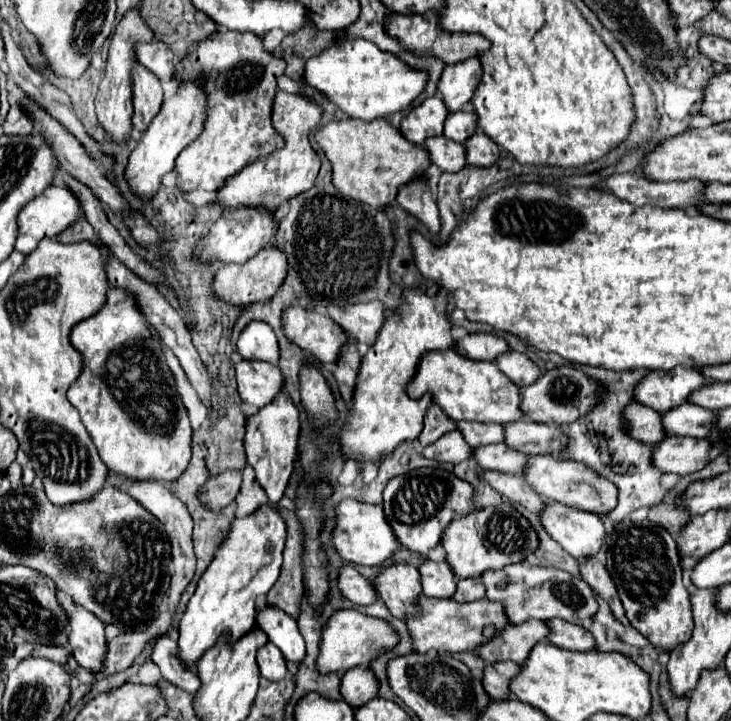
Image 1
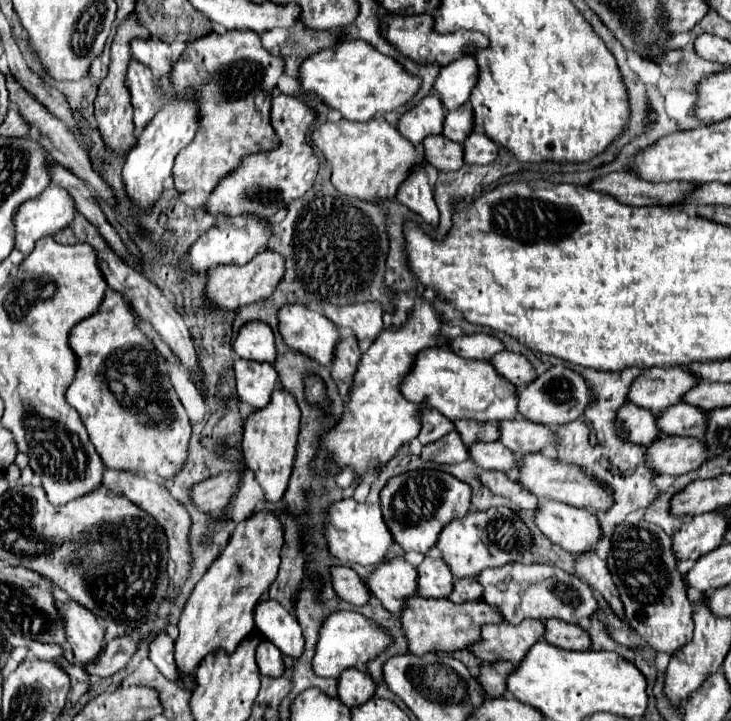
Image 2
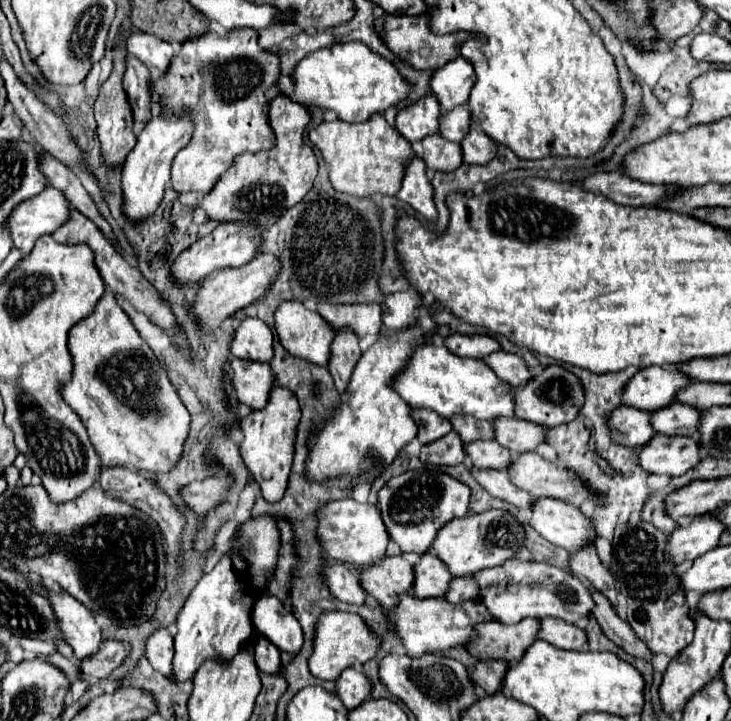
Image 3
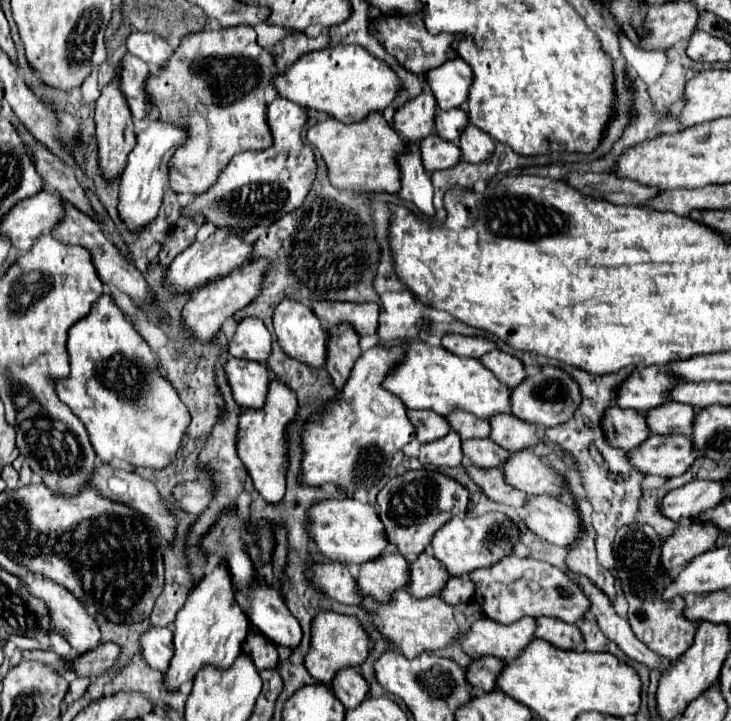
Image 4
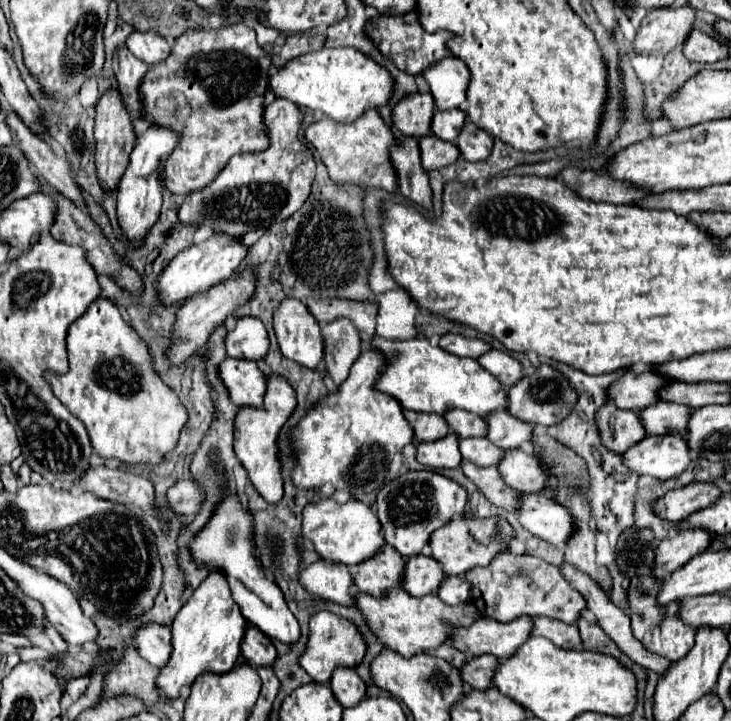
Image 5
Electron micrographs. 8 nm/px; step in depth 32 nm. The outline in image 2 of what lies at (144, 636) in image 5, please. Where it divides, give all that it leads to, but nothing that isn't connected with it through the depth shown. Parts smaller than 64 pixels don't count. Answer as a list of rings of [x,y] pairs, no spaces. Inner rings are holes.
[[[160,632],[152,638],[152,642],[150,642],[150,660],[162,672],[162,676],[166,676],[168,680],[188,688],[190,692],[196,688],[194,676],[192,674],[182,674],[178,670],[178,666],[174,662],[174,640],[166,632]]]

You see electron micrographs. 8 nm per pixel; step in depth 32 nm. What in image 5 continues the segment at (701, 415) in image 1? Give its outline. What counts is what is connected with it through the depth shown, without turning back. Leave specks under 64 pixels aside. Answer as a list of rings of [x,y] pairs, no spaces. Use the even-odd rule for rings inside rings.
[[[658,402],[640,412],[644,428],[648,434],[688,434],[690,406],[674,404],[674,402]]]

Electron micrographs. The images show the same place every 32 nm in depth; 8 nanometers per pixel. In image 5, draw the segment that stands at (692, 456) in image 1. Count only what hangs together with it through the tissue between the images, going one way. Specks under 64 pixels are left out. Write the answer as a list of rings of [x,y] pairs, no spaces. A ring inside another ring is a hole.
[[[646,436],[634,448],[624,452],[624,462],[636,474],[648,474],[658,480],[670,480],[692,462],[686,436]]]

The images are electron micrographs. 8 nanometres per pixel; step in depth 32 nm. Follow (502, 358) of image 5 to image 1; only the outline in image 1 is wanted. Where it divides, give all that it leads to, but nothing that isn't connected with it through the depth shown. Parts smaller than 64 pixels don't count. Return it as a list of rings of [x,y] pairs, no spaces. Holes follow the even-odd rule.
[[[506,352],[502,354],[502,358],[496,360],[496,364],[520,388],[526,388],[540,378],[540,368],[526,354],[520,352]]]

